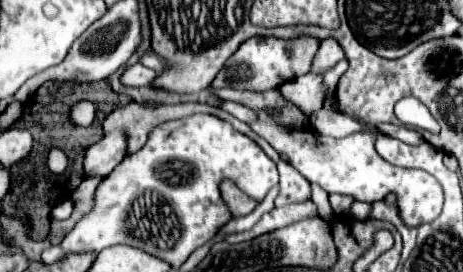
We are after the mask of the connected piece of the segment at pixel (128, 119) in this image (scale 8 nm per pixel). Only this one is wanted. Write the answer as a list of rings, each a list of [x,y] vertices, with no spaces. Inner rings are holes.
[[[185,102],[185,104],[169,104],[169,106],[159,106],[155,110],[149,108],[141,108],[139,104],[127,104],[123,108],[117,108],[115,112],[111,112],[105,122],[105,134],[115,130],[115,128],[125,128],[127,136],[129,136],[129,154],[137,152],[143,148],[143,144],[149,138],[149,132],[153,128],[157,128],[163,122],[169,120],[179,120],[179,118],[187,118],[191,114],[213,114],[219,118],[219,110],[209,106],[209,104],[197,104],[197,102]]]

